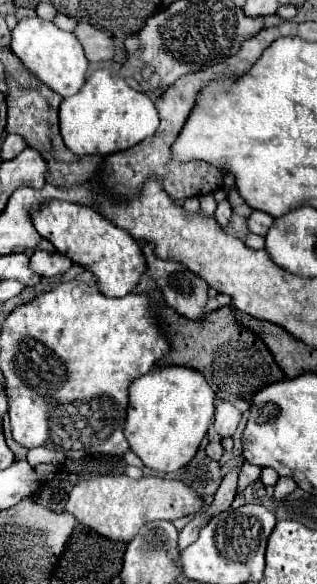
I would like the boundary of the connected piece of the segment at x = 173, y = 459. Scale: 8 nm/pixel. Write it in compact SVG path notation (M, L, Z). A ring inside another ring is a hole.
M189 367L153 369L129 385L129 407L125 417L125 437L129 449L145 467L173 473L185 467L199 449L215 411L215 393L205 377Z

